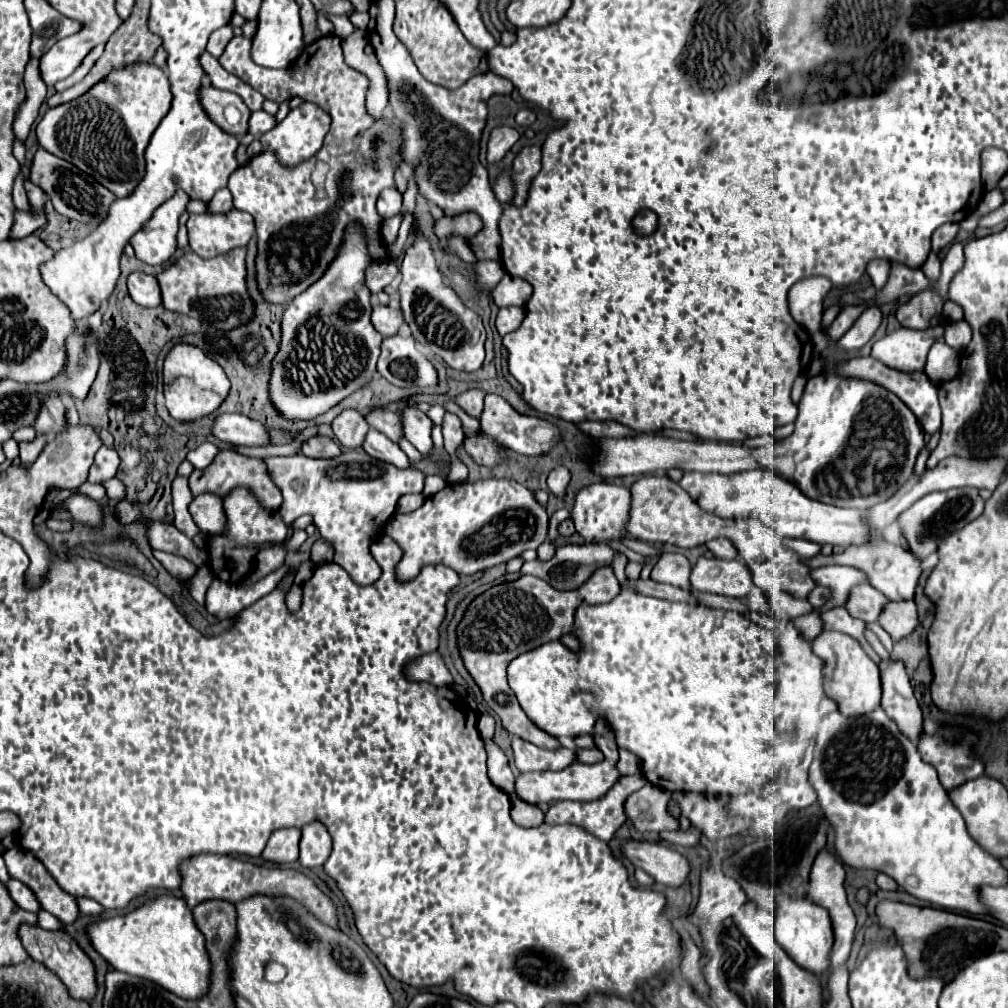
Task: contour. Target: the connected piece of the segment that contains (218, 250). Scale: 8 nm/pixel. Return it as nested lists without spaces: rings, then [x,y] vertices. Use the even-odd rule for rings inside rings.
[[[236,208],[226,214],[190,214],[186,226],[190,248],[202,258],[216,258],[232,248],[246,246],[256,236],[254,218]]]

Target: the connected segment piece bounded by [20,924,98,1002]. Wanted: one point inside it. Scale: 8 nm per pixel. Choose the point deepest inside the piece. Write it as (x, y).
(58, 951)

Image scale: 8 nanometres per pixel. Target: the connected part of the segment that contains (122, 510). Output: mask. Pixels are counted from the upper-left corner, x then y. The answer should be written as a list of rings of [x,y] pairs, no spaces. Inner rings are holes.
[[[122,500],[122,502],[118,502],[118,518],[122,524],[130,524],[136,518],[140,518],[140,510],[136,506],[132,506],[130,502]]]

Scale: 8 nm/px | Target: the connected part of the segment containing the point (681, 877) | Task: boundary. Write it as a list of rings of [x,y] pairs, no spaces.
[[[630,840],[622,844],[620,850],[636,868],[642,868],[656,882],[666,886],[680,886],[688,876],[688,860],[664,844]]]

